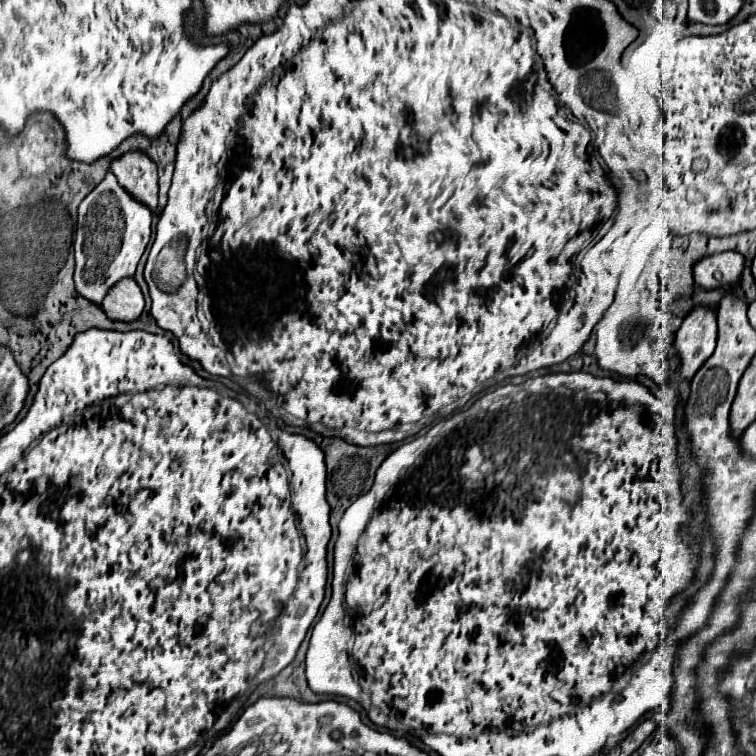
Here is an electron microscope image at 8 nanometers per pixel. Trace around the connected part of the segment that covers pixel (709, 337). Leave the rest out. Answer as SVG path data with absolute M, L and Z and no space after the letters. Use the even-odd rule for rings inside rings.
M708 307L692 309L674 337L674 349L680 357L678 377L692 379L716 347L716 311Z

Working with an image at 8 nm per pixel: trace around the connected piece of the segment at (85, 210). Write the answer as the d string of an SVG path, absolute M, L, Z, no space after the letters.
M112 171L84 197L78 207L78 225L76 225L76 291L98 305L104 299L104 293L122 277L130 277L136 271L136 265L146 251L150 241L150 223L152 211L134 199L116 179Z

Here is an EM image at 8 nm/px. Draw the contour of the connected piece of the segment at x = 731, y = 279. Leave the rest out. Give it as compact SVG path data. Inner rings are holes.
M724 251L700 259L694 265L694 281L702 289L728 289L740 283L746 259L736 251Z

